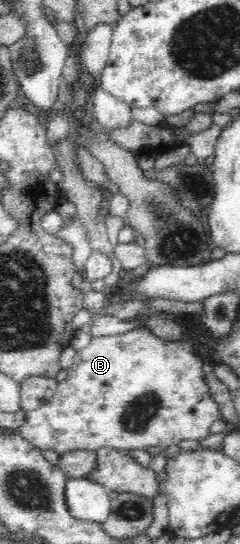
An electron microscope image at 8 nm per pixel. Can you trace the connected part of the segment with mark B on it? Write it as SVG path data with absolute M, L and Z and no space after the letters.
M130 330L129 332L123 332L123 334L113 334L113 336L92 337L86 347L76 352L73 363L67 370L66 379L58 382L51 400L26 413L20 432L22 432L23 438L31 442L31 445L39 449L41 453L46 450L54 450L60 456L79 449L96 452L99 448L109 447L128 454L129 451L147 451L148 448L156 446L163 449L169 448L178 445L183 440L200 442L211 435L211 426L215 423L215 420L220 418L219 405L213 400L212 396L209 396L209 387L205 384L204 370L201 370L204 362L205 360L201 358L201 354L189 342L163 342L161 338L155 338L149 330Z

